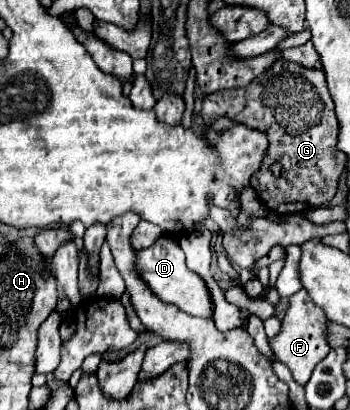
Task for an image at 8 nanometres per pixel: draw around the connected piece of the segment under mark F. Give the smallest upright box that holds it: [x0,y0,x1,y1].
[269,289,331,385]

